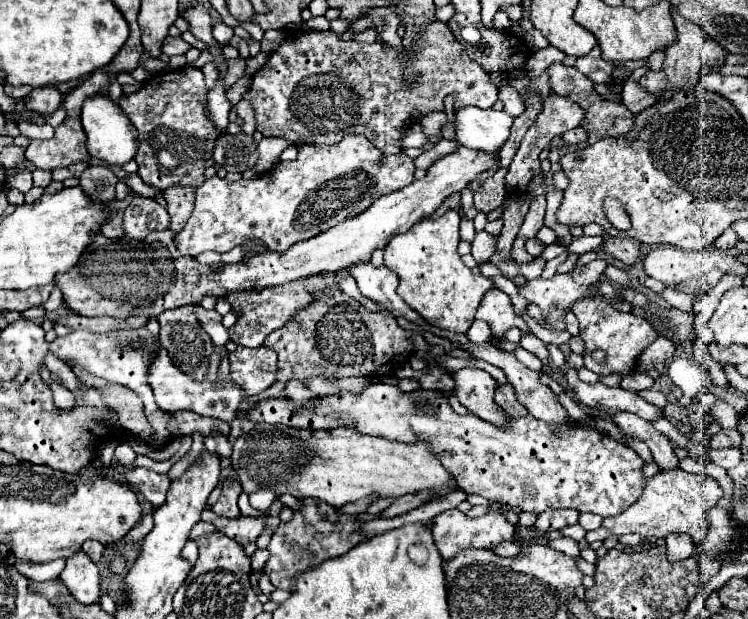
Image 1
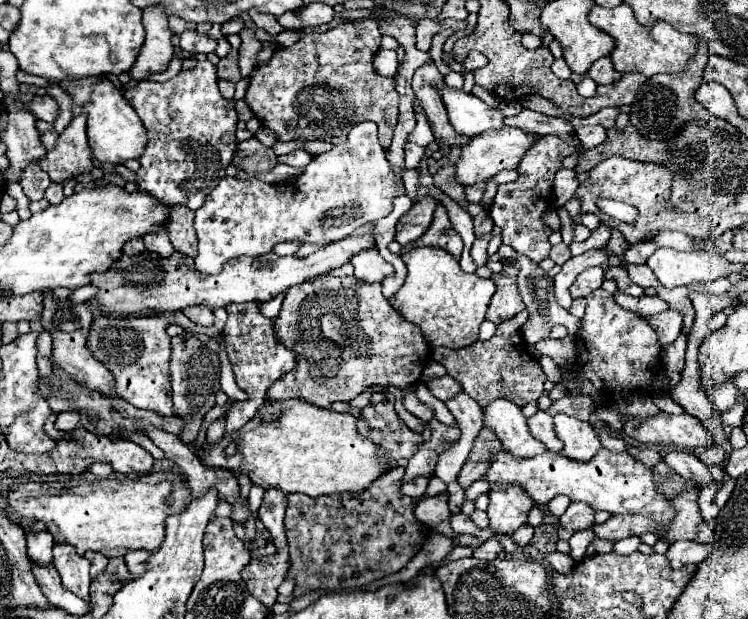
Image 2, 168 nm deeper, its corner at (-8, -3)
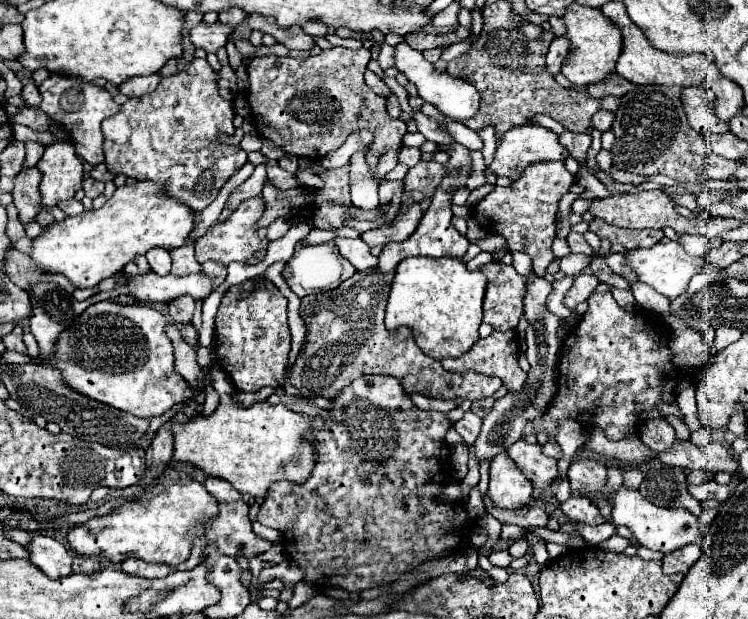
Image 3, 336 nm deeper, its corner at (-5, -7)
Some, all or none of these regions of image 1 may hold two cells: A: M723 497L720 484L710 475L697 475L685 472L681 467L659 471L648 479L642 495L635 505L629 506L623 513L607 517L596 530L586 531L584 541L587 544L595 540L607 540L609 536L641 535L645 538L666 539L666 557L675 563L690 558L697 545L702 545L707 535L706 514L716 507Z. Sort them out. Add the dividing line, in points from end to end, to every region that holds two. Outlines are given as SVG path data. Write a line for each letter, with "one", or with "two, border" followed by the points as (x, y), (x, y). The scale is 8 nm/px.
A: two, border (665, 538), (673, 532), (686, 533), (696, 545)

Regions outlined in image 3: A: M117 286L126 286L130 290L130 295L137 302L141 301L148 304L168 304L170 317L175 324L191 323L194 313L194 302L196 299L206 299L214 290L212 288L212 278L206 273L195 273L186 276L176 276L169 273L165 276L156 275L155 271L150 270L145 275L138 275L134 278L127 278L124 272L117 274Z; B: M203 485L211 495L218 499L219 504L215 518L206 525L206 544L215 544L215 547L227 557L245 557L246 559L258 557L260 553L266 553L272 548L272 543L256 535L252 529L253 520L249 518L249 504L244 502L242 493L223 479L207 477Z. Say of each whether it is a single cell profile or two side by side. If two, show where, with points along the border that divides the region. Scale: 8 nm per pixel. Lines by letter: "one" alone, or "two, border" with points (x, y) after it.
A: two, border (194, 300), (187, 294), (184, 294), (174, 297), (166, 303)
B: one

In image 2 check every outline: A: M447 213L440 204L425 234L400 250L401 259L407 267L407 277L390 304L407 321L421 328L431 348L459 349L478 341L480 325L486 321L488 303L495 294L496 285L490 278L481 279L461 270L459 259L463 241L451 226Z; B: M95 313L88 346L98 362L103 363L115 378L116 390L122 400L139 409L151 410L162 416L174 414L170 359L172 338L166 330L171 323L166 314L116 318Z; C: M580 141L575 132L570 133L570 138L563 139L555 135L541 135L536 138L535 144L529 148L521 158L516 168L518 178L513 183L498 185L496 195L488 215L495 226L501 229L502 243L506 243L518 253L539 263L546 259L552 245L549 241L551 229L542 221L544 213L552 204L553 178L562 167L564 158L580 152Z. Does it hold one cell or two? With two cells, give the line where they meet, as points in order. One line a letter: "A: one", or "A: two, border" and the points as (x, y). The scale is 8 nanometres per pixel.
A: two, border (400, 254), (416, 245), (440, 246), (448, 250), (458, 260)
B: one
C: one

